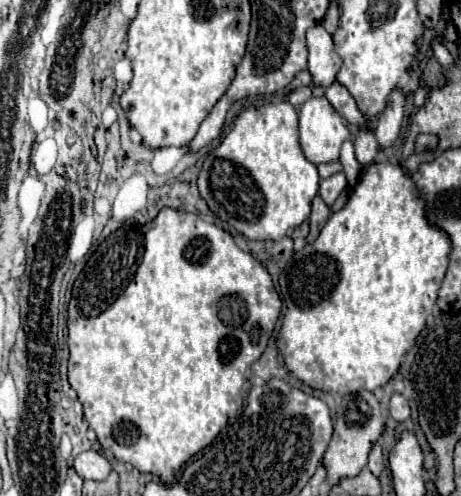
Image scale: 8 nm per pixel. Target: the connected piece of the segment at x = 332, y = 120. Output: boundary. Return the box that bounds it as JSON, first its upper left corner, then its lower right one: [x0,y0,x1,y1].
[300,98,350,164]

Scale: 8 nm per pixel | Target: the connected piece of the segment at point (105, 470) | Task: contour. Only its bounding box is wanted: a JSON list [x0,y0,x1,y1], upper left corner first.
[74,450,112,480]

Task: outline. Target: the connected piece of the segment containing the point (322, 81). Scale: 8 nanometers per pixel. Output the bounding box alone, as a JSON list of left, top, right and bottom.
[306,24,342,88]

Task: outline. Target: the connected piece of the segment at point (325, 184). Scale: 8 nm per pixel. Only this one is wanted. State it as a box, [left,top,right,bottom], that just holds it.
[320,172,346,206]

